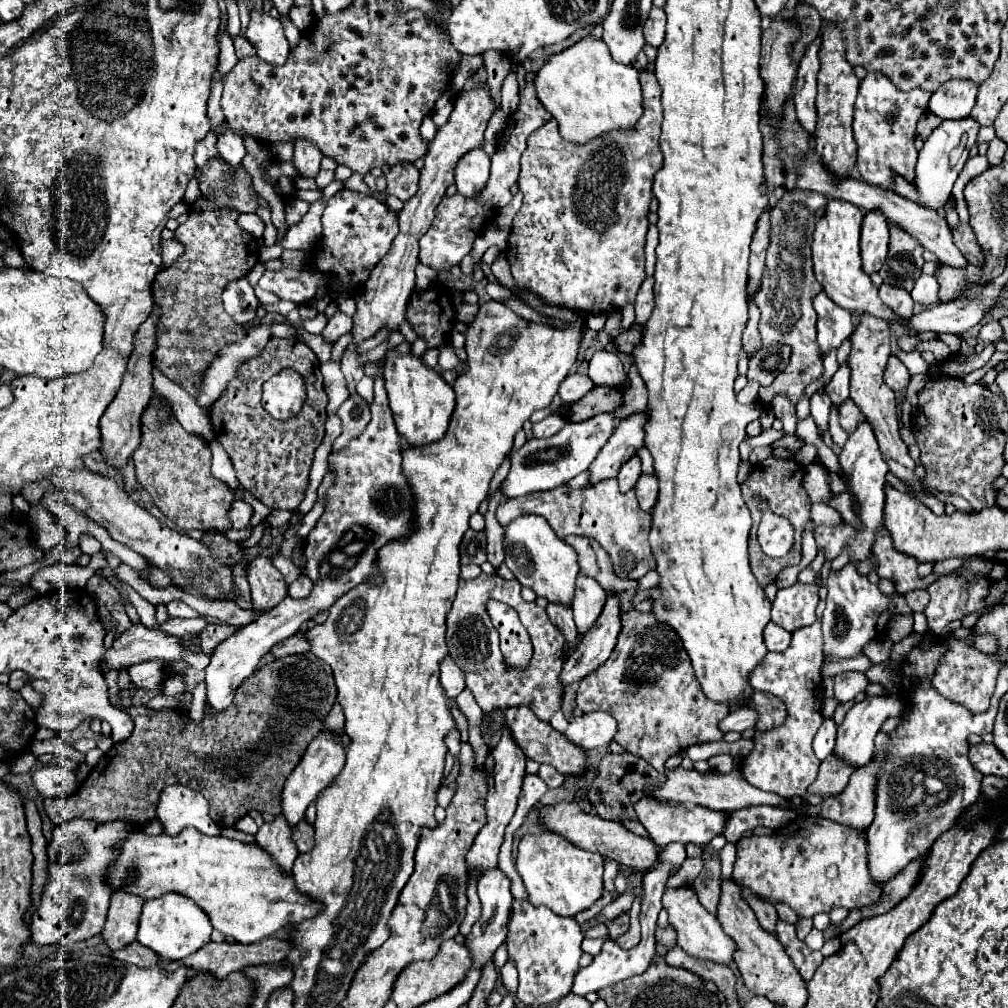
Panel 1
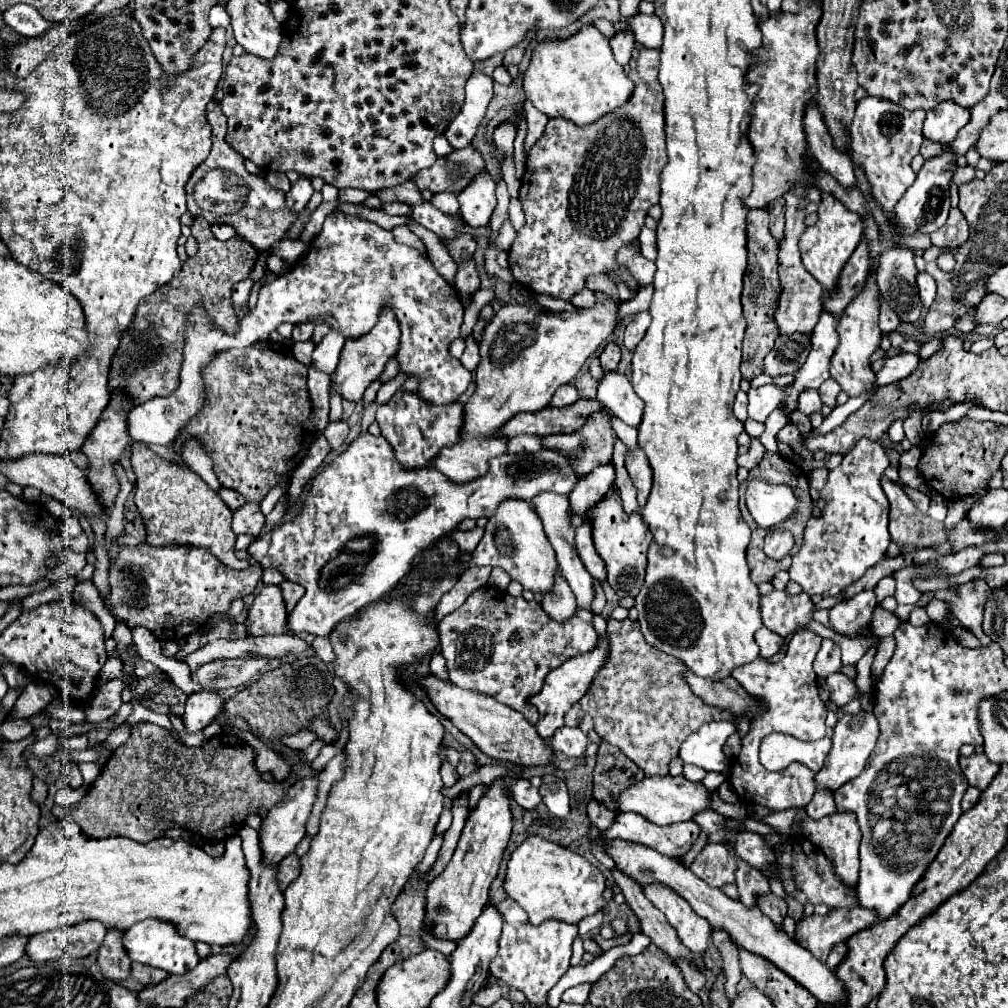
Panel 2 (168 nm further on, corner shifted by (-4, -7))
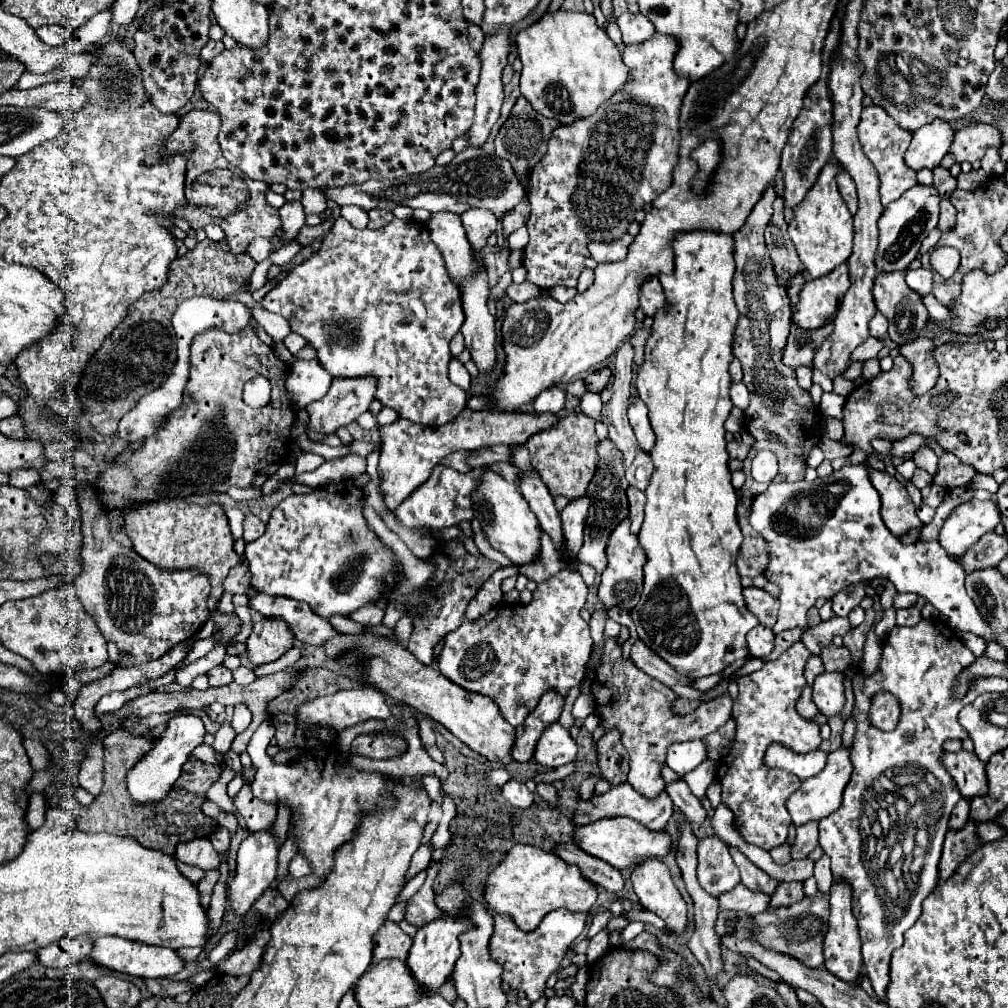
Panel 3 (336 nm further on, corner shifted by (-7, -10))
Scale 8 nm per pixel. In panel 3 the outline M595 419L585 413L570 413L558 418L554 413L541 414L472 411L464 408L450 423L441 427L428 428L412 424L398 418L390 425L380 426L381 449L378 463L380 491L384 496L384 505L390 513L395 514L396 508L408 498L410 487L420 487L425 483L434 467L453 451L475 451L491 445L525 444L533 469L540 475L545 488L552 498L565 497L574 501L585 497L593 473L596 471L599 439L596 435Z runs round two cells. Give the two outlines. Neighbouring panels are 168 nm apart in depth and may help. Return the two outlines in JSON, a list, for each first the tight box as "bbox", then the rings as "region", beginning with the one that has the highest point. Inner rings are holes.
[{"bbox":[377,407,559,514],"region":[[[466,407],[453,421],[441,427],[428,428],[401,418],[390,425],[380,426],[381,449],[377,471],[384,505],[388,507],[390,513],[395,514],[398,505],[409,497],[410,487],[420,487],[425,483],[434,467],[439,465],[439,461],[453,451],[471,452],[496,444],[511,446],[525,444],[532,434],[549,428],[558,420],[559,418],[550,412],[531,414],[497,410],[472,411]]]},{"bbox":[525,412,599,502],"region":[[[583,412],[570,413],[566,417],[559,418],[558,422],[549,426],[549,428],[532,434],[526,441],[525,446],[529,450],[532,468],[539,473],[540,480],[543,481],[545,488],[548,488],[552,498],[562,496],[569,502],[585,497],[586,489],[590,484],[593,473],[596,471],[596,446],[598,446],[599,439],[594,428],[595,423],[594,418]]]}]

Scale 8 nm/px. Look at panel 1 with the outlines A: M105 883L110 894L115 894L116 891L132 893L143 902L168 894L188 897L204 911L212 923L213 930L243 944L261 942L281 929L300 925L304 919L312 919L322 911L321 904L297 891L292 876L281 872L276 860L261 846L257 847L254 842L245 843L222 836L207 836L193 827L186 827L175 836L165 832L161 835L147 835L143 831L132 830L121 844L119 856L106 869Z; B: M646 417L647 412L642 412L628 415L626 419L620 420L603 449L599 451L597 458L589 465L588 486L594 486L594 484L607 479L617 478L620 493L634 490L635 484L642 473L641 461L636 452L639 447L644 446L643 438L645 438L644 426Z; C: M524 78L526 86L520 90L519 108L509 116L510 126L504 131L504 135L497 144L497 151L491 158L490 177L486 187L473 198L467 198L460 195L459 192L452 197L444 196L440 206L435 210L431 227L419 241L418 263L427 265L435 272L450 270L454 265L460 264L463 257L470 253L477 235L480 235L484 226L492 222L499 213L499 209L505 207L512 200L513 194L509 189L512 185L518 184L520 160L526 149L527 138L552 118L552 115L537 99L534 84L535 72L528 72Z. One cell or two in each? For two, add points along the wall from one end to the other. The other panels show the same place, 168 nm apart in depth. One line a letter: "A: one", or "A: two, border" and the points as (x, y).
A: one
B: two, border (636, 454), (618, 470), (616, 477)
C: one

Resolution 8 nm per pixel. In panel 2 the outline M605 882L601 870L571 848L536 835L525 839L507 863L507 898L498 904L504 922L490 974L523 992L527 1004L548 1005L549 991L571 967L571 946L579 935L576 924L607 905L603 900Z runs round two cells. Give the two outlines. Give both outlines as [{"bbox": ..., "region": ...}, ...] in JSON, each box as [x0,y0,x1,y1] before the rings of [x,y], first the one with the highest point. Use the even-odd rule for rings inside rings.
[{"bbox":[504,835,605,925],"region":[[[533,835],[511,853],[504,890],[525,911],[531,924],[557,921],[576,925],[582,918],[605,909],[605,882],[601,870],[571,848]]]},{"bbox":[490,898,579,1006],"region":[[[505,898],[498,907],[504,913],[504,922],[499,951],[497,957],[491,961],[490,974],[497,981],[523,992],[527,1004],[546,1006],[549,991],[571,967],[571,946],[579,935],[578,926],[557,921],[531,924],[525,911],[513,898]]]}]

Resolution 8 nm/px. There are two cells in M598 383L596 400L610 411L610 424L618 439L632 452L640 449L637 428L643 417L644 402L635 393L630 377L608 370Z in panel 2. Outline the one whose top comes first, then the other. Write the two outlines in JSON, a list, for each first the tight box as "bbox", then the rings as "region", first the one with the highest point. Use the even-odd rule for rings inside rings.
[{"bbox":[596,370,644,428],"region":[[[617,370],[604,371],[597,386],[596,400],[625,424],[638,428],[644,402],[635,393],[630,377]]]},{"bbox":[610,415,640,452],"region":[[[610,415],[610,424],[613,427],[617,437],[630,451],[634,452],[636,449],[640,449],[638,442],[638,429],[633,426],[625,424],[620,418]]]}]

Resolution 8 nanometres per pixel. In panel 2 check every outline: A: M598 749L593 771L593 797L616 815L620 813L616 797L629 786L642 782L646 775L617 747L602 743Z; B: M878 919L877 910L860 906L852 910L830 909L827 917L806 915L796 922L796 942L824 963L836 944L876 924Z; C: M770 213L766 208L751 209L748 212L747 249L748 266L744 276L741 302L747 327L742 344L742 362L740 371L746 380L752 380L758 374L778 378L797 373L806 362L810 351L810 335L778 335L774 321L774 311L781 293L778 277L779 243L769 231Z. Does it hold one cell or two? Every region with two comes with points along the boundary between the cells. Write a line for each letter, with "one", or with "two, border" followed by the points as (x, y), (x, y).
A: one
B: one
C: two, border (778, 335), (774, 339), (772, 347), (764, 356), (761, 367), (762, 372)

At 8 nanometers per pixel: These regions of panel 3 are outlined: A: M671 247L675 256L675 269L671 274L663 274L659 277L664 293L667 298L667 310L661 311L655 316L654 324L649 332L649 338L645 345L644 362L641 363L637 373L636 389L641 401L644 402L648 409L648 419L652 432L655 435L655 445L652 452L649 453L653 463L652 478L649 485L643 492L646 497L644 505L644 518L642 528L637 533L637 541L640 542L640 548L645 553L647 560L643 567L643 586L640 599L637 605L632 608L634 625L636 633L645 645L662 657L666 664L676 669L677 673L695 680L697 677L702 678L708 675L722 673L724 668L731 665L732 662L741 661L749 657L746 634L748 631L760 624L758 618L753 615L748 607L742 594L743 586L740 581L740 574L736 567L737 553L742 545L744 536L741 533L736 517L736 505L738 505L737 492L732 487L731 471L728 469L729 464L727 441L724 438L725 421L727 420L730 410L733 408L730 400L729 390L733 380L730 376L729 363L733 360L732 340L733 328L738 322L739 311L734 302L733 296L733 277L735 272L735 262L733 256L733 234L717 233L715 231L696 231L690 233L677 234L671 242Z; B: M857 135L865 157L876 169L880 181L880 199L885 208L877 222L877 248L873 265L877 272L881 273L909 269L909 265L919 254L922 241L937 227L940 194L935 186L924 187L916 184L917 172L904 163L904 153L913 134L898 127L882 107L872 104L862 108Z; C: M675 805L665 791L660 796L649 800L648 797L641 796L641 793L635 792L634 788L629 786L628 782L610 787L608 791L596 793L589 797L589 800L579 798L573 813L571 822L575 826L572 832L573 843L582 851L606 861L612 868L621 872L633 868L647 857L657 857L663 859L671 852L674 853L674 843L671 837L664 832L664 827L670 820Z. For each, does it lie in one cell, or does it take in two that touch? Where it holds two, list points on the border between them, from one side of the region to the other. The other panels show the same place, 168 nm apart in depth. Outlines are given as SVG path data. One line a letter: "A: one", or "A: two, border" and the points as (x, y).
A: one
B: two, border (916, 185), (910, 187), (884, 207)
C: two, border (575, 827), (598, 819), (626, 816), (637, 820), (651, 830), (663, 830)

